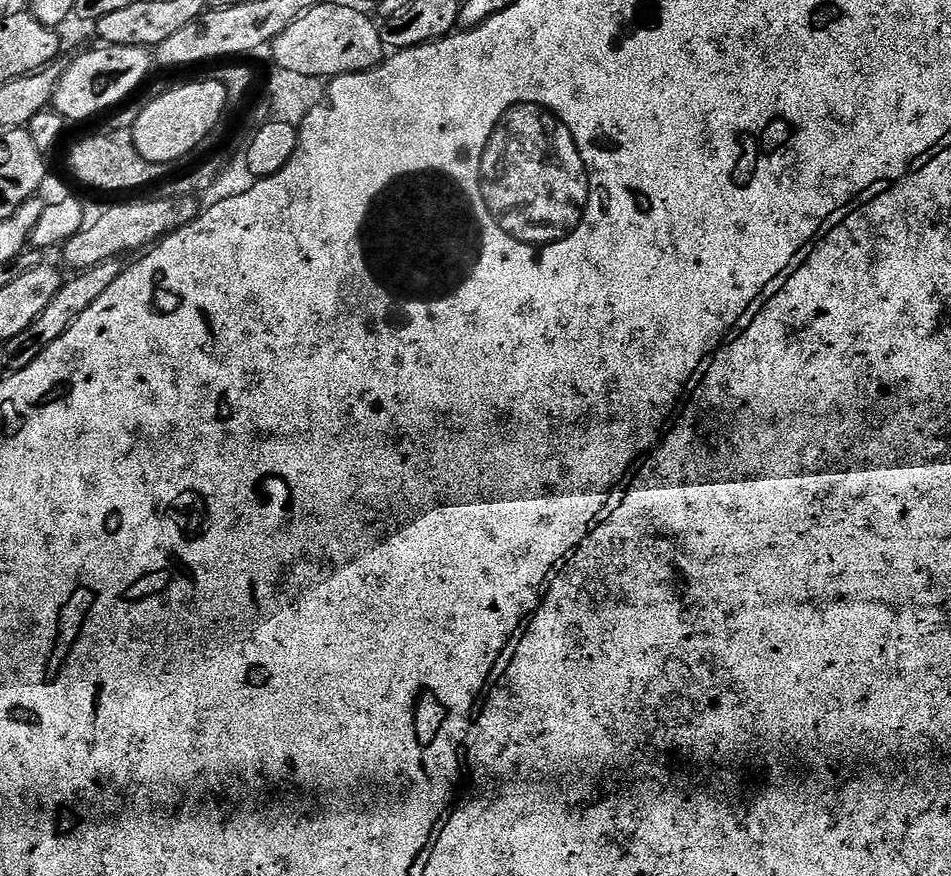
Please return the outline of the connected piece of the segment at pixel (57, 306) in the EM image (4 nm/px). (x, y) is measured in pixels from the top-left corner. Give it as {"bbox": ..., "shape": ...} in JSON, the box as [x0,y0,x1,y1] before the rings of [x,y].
{"bbox":[6,259,125,370],"shape":[[[123,259],[107,260],[98,266],[87,268],[84,272],[75,273],[71,277],[73,280],[65,279],[54,302],[50,302],[50,306],[46,306],[46,310],[42,310],[42,314],[38,314],[38,318],[34,318],[34,322],[30,322],[30,326],[26,330],[22,330],[22,334],[18,334],[14,339],[8,341],[6,351],[8,351],[9,369],[15,370],[30,366],[30,362],[34,362],[34,358],[38,358],[38,354],[42,354],[42,350],[46,350],[54,342],[58,342],[58,338],[62,338],[65,330],[89,306],[94,306],[94,302],[98,302],[98,298],[102,298],[102,294],[106,294],[106,290],[110,290],[111,284],[124,273],[125,267]]]}

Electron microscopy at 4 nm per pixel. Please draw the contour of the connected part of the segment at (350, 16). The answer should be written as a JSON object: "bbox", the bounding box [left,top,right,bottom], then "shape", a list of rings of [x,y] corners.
{"bbox":[270,2,386,78],"shape":[[[321,2],[290,22],[270,45],[276,68],[294,70],[294,74],[335,78],[351,72],[365,72],[385,59],[386,49],[377,21],[348,4]]]}

